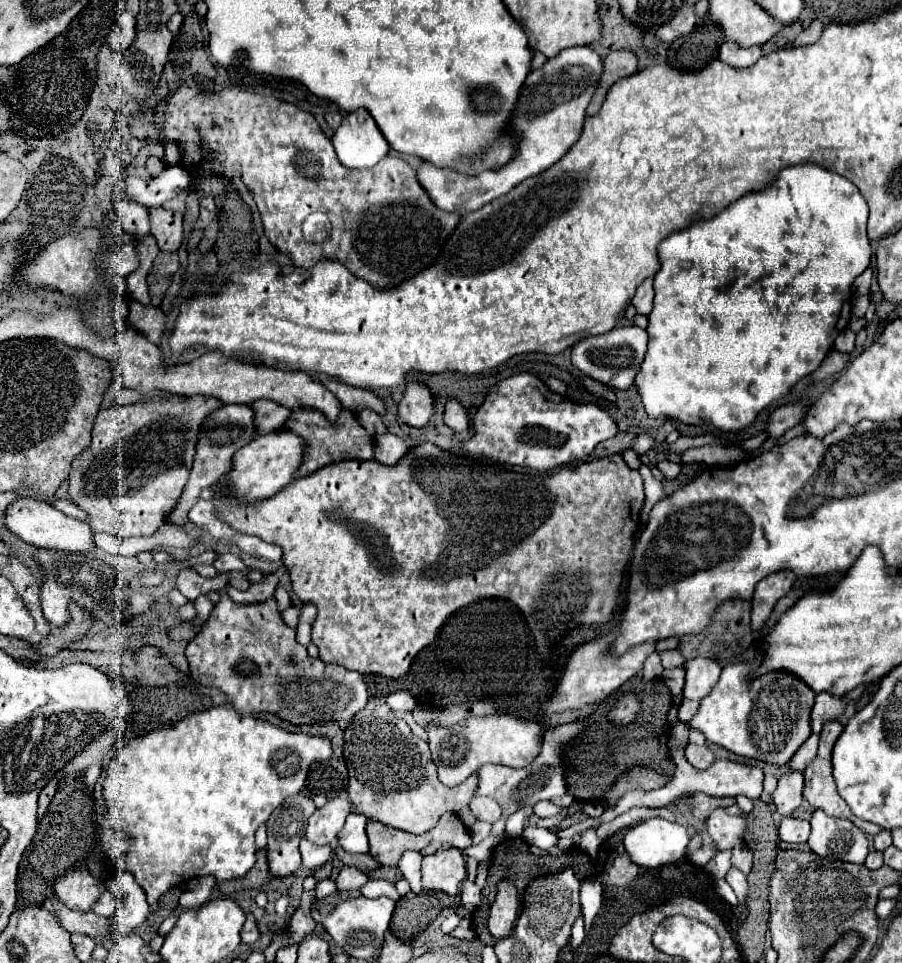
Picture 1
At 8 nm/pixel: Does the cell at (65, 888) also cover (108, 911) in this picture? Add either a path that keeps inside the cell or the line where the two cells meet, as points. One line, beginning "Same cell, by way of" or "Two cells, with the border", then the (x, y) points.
Two cells, with the border (93, 912), (93, 908), (96, 906), (96, 903), (98, 903), (98, 899), (100, 898), (100, 895), (103, 893), (104, 889)

